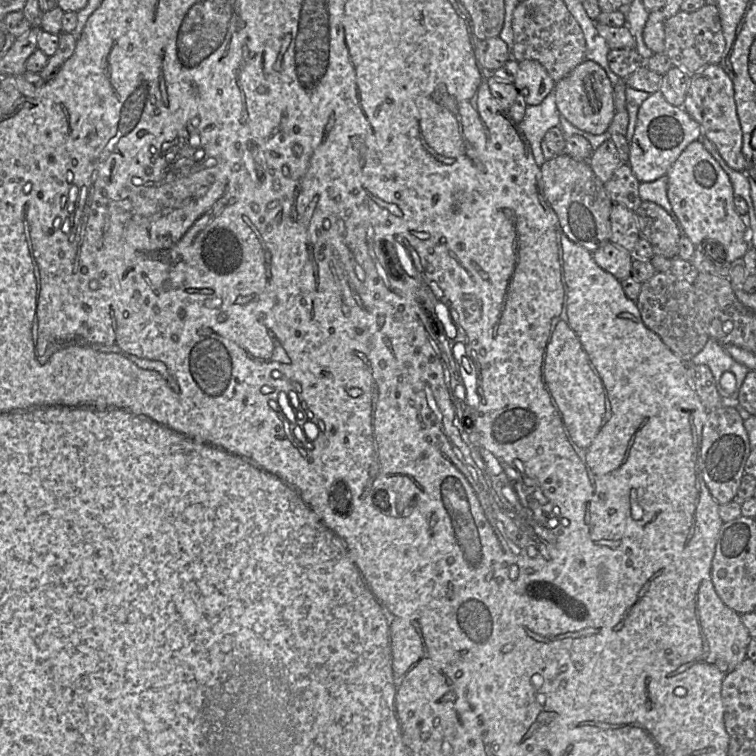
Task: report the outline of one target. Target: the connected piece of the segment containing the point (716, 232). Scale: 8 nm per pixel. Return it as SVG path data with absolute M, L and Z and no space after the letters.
M700 140L691 142L666 174L667 197L684 234L694 245L704 239L718 241L732 264L742 259L750 247L748 230L734 206L734 191L727 173Z

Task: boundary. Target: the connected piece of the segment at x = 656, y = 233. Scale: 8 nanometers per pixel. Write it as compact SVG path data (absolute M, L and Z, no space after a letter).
M642 201L634 212L639 237L651 244L654 254L669 260L677 257L680 235L666 210L654 202Z

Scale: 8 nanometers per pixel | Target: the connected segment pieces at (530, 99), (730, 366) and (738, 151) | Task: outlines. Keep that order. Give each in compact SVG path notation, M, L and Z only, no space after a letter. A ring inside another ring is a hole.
M537 60L519 62L516 78L513 82L527 105L540 104L553 90L556 82Z
M709 338L704 347L690 360L694 365L706 365L711 370L719 395L723 399L737 399L745 376L750 371L743 364L734 360L724 347L712 338ZM724 372L731 372L736 379L735 390L727 393L720 387L720 379Z
M709 65L692 75L682 107L699 123L702 137L714 143L726 163L736 171L745 170L742 129L737 115L733 82L721 65Z

